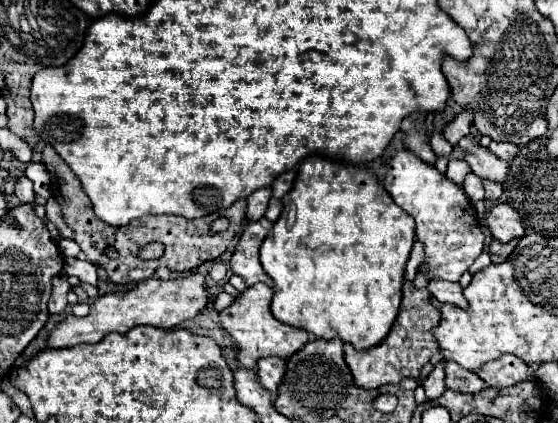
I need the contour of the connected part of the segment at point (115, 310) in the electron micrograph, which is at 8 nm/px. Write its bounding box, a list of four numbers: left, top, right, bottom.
[47,273,207,349]

